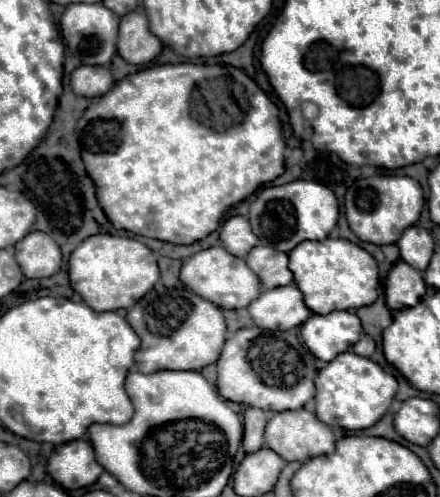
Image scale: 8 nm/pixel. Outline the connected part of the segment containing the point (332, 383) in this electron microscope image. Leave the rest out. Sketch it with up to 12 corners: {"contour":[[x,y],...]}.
{"contour":[[355,352],[317,374],[317,418],[365,430],[397,380]]}

